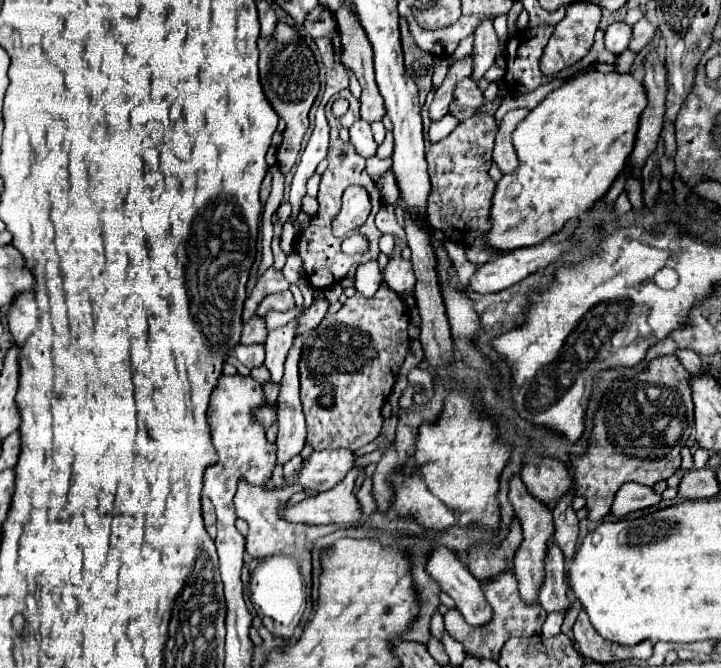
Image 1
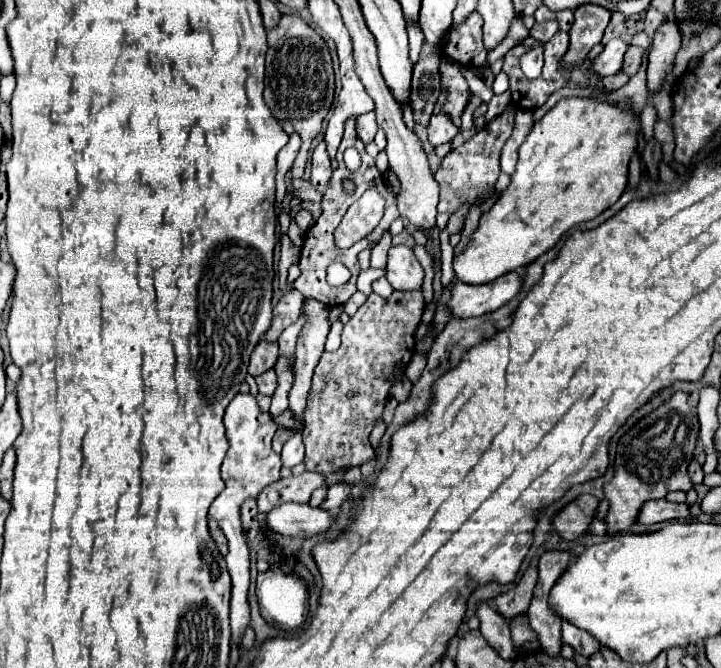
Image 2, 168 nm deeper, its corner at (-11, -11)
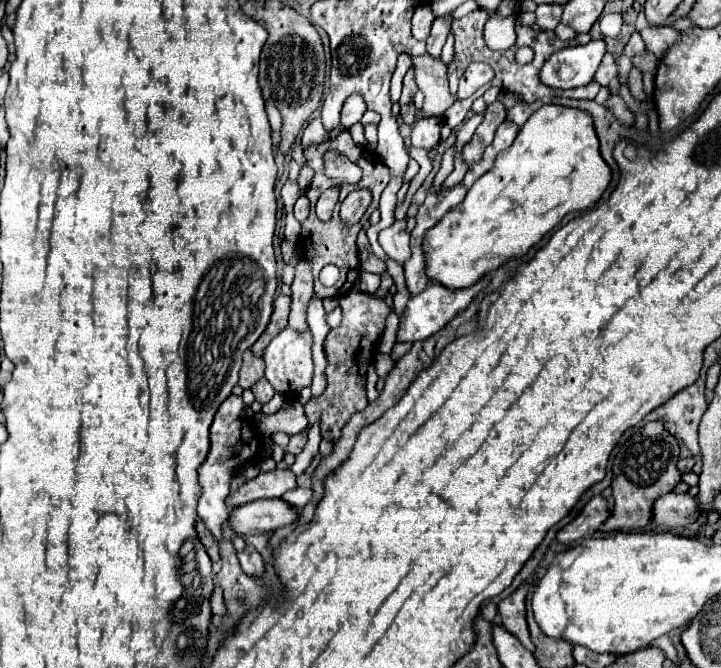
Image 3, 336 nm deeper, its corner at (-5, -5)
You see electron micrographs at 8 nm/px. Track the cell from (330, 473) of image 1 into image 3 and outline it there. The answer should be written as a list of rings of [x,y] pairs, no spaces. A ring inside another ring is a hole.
[[[275,469],[275,471],[259,473],[255,479],[249,479],[247,483],[243,483],[237,491],[231,491],[225,503],[239,507],[255,499],[281,497],[285,491],[291,491],[295,487],[297,487],[297,481],[291,469]]]

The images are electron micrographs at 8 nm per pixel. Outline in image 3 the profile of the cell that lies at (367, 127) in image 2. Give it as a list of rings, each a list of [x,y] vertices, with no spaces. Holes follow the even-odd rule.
[[[355,93],[355,95],[347,97],[345,103],[343,103],[343,109],[341,109],[341,125],[349,129],[357,121],[361,121],[365,109],[367,109],[367,105],[365,105],[365,101],[363,101],[361,95]]]

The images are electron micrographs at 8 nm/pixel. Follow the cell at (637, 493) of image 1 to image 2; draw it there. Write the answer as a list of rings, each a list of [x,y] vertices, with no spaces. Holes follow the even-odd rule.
[[[657,499],[657,501],[647,501],[643,503],[637,523],[641,525],[651,525],[659,521],[681,521],[689,517],[689,507],[687,503],[671,503],[667,499]]]

